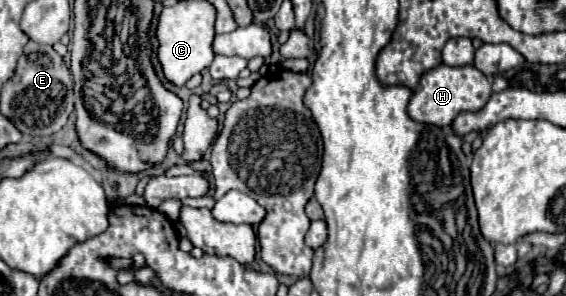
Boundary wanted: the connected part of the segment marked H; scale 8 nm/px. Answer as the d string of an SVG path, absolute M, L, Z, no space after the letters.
M438 65L436 69L422 75L420 89L412 95L408 103L408 115L420 123L450 127L452 121L458 117L458 113L482 109L488 103L490 95L492 95L490 79L484 73L480 73L474 65L466 65L466 67Z

